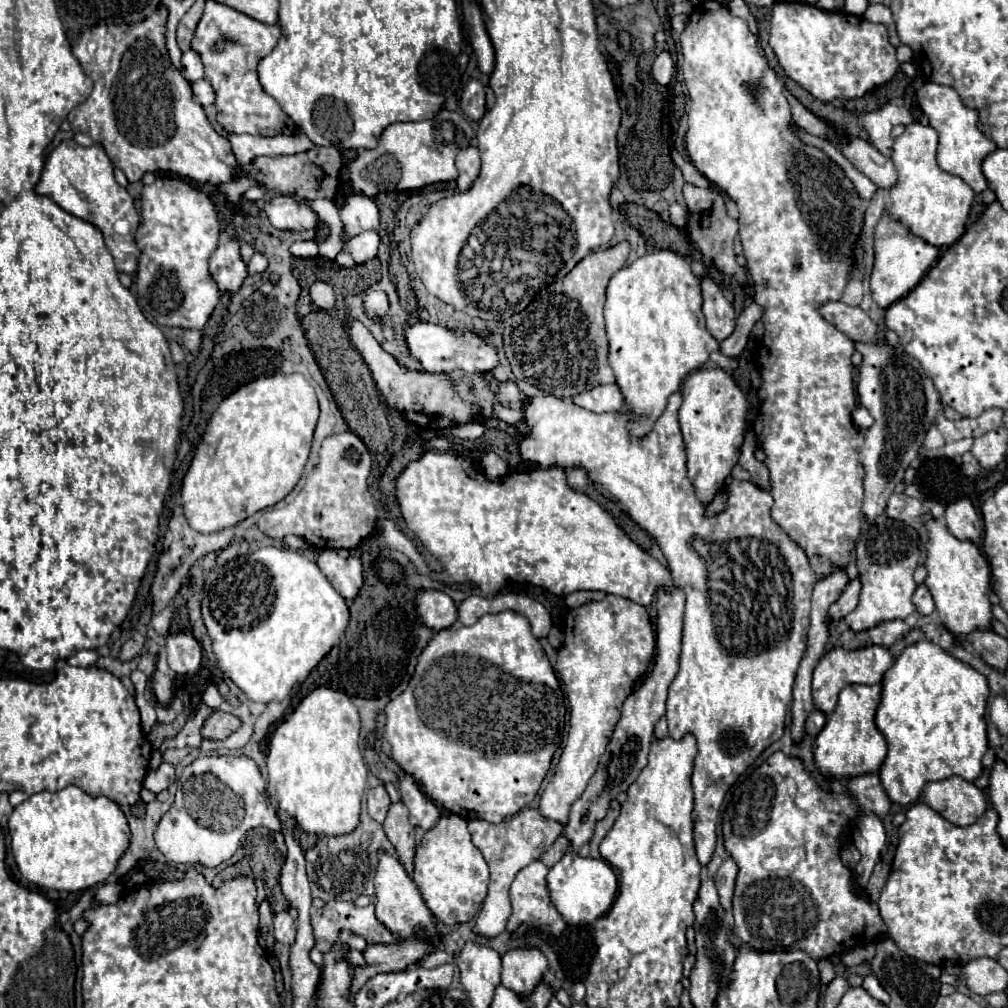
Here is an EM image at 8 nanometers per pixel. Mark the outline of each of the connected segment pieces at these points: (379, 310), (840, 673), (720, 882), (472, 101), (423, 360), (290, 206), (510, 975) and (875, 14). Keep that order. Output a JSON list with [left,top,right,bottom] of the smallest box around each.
[[366,293,388,317],[812,645,894,715],[714,859,738,911],[460,79,486,121],[402,323,498,373],[264,195,318,231],[502,947,548,995],[864,5,900,47]]

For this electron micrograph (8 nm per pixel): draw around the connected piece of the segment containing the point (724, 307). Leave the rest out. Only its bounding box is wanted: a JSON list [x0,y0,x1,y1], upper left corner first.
[702,279,736,341]

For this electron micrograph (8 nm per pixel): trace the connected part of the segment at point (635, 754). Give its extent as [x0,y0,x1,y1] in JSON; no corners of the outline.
[564,587,684,853]

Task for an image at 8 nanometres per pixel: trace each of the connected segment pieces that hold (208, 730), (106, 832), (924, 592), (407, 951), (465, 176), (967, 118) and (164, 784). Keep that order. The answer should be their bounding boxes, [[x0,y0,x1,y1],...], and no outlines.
[[202,709,240,739],[8,787,128,891],[912,585,934,615],[350,939,434,995],[456,147,480,191],[918,83,996,193],[144,761,174,793]]

